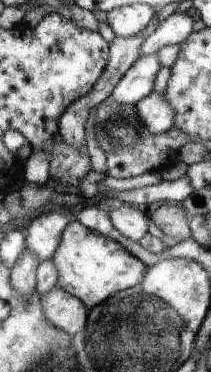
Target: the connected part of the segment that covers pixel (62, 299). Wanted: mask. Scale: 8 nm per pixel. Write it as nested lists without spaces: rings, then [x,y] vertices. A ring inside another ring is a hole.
[[[56,286],[50,292],[42,294],[41,302],[46,318],[54,326],[61,327],[62,330],[66,330],[72,335],[84,330],[89,310],[79,298],[72,296],[64,288]]]

